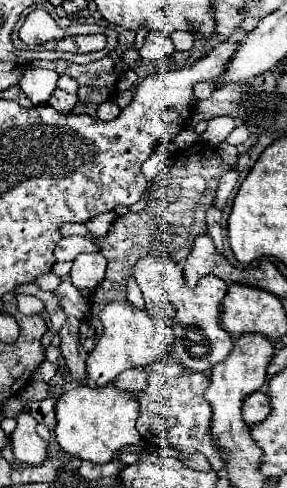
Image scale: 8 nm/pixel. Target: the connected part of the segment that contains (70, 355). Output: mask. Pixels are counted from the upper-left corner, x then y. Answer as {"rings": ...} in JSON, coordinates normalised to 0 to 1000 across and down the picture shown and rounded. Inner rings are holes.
{"rings":[[[237,650],[226,668],[213,672],[213,725],[226,734],[233,754],[247,758],[247,775],[289,779],[296,775],[296,738],[303,721],[275,697],[279,658],[254,650]]]}

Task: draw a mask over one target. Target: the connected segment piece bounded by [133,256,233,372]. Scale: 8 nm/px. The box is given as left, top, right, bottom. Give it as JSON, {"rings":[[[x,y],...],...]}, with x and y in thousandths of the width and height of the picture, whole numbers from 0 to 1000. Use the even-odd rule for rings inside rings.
{"rings":[[[505,525],[491,529],[470,549],[463,566],[498,598],[505,611],[505,631],[519,643],[540,643],[540,635],[561,635],[561,623],[603,623],[610,627],[610,648],[603,664],[624,664],[631,672],[693,672],[686,680],[659,684],[693,684],[693,689],[638,689],[638,746],[666,754],[672,762],[728,762],[756,742],[784,738],[791,725],[812,713],[805,689],[763,668],[763,627],[770,615],[791,598],[791,582],[770,570],[749,570],[742,561],[707,570],[679,590],[659,590],[638,553],[610,533],[568,533],[554,525]]]}

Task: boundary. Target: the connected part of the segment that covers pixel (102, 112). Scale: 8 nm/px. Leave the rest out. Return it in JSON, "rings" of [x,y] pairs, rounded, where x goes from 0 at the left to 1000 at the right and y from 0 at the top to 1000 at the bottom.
{"rings":[[[373,205],[373,209],[345,213],[345,225],[338,225],[338,238],[345,238],[352,246],[380,250],[380,246],[401,246],[415,230],[422,230],[422,225],[415,225],[415,217],[408,217],[408,213],[394,209],[394,205]]]}

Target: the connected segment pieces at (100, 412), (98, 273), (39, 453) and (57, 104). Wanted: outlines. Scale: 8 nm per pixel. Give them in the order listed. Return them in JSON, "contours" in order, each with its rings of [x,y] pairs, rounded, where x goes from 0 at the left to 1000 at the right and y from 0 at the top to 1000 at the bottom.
{"contours":[[[[394,783],[387,791],[317,791],[275,787],[220,803],[192,828],[199,873],[192,873],[192,906],[213,922],[275,934],[282,943],[310,947],[380,947],[401,939],[401,926],[449,910],[498,910],[470,861],[484,852],[484,820],[463,803],[408,795]]],[[[345,516],[282,520],[254,533],[247,578],[261,590],[338,590],[366,570],[373,537]]],[[[73,844],[59,857],[59,877],[38,889],[38,910],[59,943],[129,951],[164,939],[164,910],[129,889],[129,861],[101,844]]],[[[199,180],[199,184],[178,193],[178,201],[171,201],[171,213],[178,213],[192,225],[206,225],[206,230],[247,230],[247,221],[261,217],[261,209],[268,209],[268,197],[261,197],[261,193],[240,193],[240,189],[213,184],[213,180]]]]}

